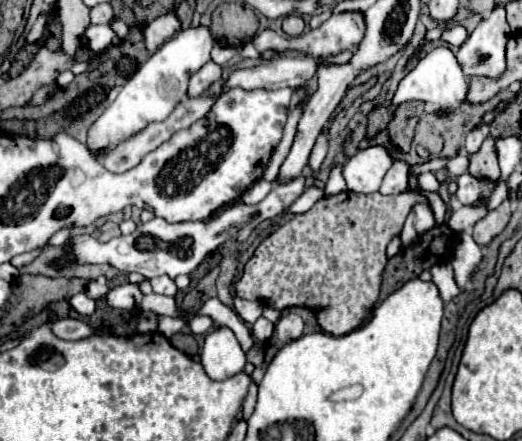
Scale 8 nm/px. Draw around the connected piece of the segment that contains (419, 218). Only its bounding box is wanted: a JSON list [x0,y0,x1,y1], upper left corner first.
[399,204,435,246]

